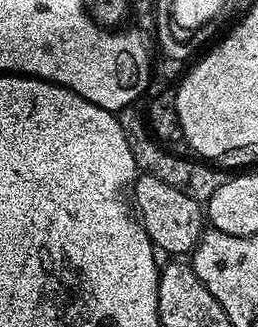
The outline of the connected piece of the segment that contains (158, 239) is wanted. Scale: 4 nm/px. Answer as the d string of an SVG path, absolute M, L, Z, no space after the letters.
M142 172L135 177L132 202L146 235L161 253L163 250L170 254L166 256L186 256L198 245L204 233L204 206L192 200L192 196L184 196L180 188L172 188L172 184L164 184L164 180L156 180L156 176Z

